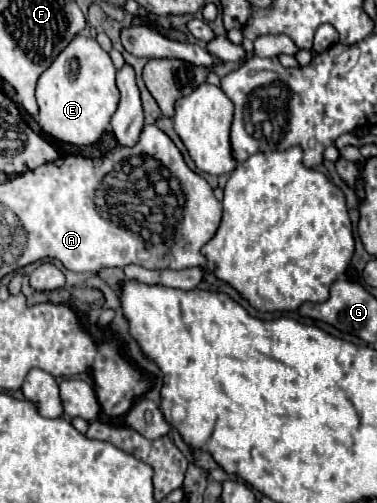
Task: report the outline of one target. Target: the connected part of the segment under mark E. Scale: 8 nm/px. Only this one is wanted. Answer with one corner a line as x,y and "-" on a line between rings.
77,35
37,81
37,121
41,129
63,143
77,147
97,143
107,131
109,121
119,105
115,73
117,71
109,53
103,51
95,39

